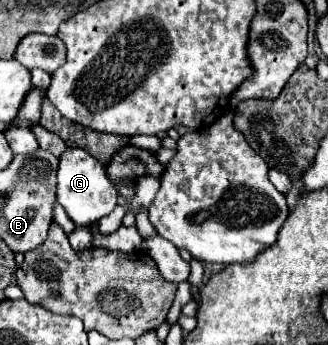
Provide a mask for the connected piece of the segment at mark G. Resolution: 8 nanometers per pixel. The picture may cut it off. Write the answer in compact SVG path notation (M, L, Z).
M66 147L66 151L60 155L60 167L58 167L58 203L66 209L68 217L80 225L94 225L100 217L112 213L116 207L118 191L108 181L104 165L94 159L86 149L80 147Z

